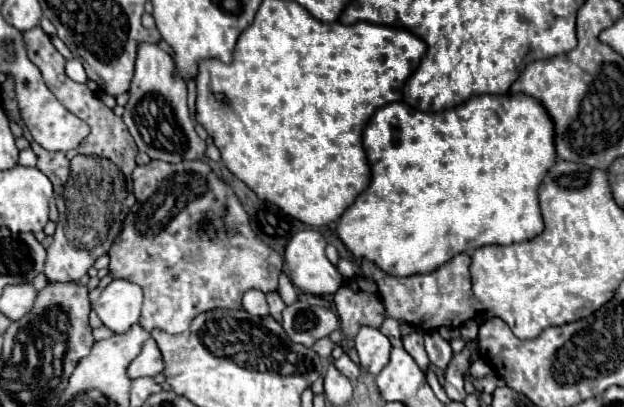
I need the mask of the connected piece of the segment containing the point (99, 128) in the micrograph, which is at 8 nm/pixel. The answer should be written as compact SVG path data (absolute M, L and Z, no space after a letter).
M35 27L31 31L25 31L23 33L23 41L25 41L25 47L27 47L27 57L33 65L37 65L37 69L41 71L43 75L43 81L45 85L51 89L51 93L73 113L77 115L79 119L87 121L87 125L91 127L91 133L83 139L83 145L77 147L77 153L81 155L95 155L95 157L105 157L109 161L113 161L121 173L125 175L127 190L133 191L133 181L131 179L131 171L135 169L135 153L137 153L137 145L131 137L131 133L127 131L125 123L121 121L121 117L113 115L113 111L109 107L105 107L97 95L83 83L75 83L71 81L67 75L65 75L65 57L53 47L49 35L41 29L41 27Z

